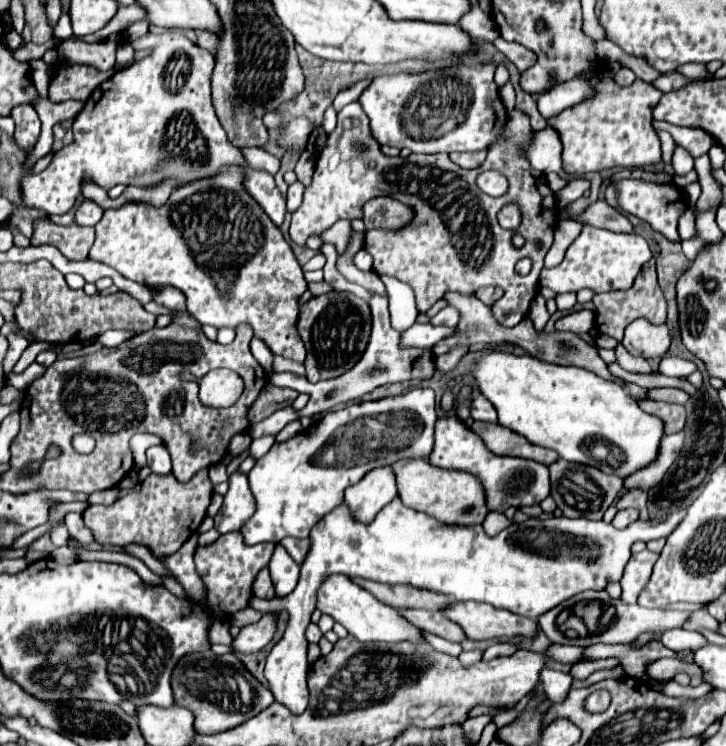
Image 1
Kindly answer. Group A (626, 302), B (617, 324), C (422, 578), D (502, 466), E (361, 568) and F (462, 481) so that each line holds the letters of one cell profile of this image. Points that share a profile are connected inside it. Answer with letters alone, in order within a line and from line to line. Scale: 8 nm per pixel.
A B
C E
D
F

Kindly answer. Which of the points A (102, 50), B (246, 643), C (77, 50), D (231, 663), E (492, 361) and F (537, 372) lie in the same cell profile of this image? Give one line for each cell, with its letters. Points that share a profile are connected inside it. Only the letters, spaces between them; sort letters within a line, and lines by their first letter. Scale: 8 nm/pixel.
A C
B
D
E F

